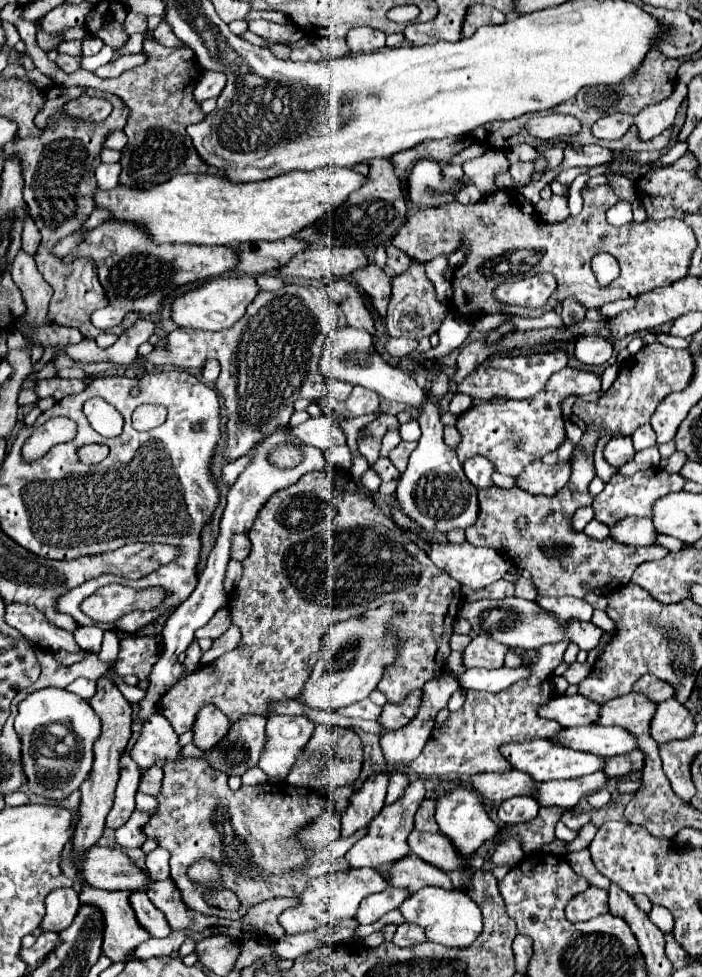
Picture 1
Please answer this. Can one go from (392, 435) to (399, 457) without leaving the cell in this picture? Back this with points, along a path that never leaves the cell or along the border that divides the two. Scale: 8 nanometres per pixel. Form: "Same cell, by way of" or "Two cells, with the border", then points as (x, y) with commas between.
Two cells, with the border (388, 457), (388, 454), (394, 448), (396, 448), (396, 446), (398, 446), (398, 444), (400, 444), (402, 440)

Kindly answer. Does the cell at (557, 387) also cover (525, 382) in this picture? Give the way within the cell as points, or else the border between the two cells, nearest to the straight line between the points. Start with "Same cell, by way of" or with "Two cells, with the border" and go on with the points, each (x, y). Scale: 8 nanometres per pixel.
Two cells, with the border (476, 402), (501, 399), (523, 400), (536, 397), (536, 394), (543, 393), (552, 374), (563, 370), (563, 367), (567, 367)

